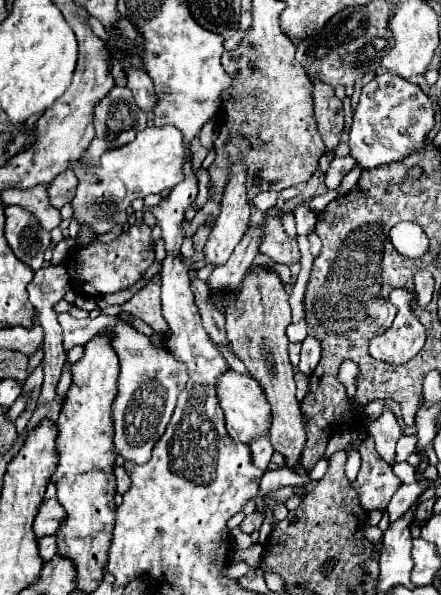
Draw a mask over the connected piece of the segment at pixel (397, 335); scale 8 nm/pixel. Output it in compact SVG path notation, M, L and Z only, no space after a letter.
M393 290L389 302L399 308L393 326L383 334L371 340L369 356L391 366L409 362L425 344L425 328L411 310L413 294L409 290Z

